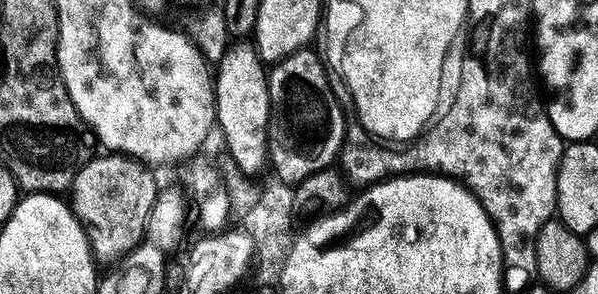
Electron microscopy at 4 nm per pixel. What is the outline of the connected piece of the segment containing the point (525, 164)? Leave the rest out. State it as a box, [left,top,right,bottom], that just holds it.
[339,96,566,274]

